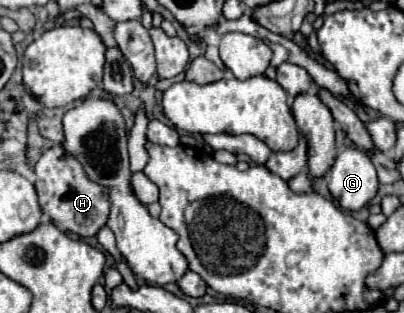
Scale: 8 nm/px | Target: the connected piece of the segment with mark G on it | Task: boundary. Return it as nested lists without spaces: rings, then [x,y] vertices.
[[[357,147],[343,149],[329,171],[329,191],[339,205],[357,211],[377,195],[377,189],[377,171],[367,153]]]

